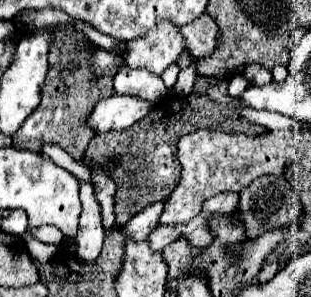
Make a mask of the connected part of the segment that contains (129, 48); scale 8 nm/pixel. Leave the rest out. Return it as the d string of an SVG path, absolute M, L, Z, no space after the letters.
M171 21L157 23L147 35L123 45L123 59L129 67L145 67L161 75L185 51L185 39Z

